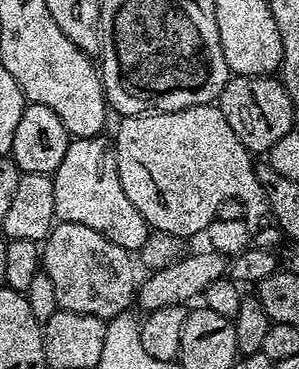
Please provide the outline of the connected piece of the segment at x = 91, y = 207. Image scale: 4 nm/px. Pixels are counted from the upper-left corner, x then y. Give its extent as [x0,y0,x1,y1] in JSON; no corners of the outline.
[51,134,151,253]

